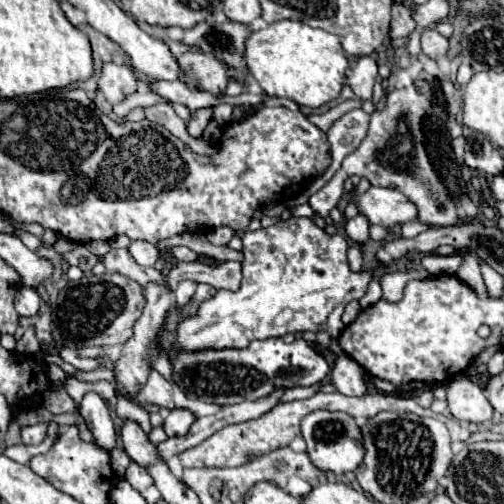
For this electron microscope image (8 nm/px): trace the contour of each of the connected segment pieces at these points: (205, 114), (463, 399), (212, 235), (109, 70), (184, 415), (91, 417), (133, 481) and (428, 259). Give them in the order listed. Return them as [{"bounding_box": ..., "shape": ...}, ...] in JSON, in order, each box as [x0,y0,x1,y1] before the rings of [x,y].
[{"bounding_box":[187,109,213,139],"shape":[[[201,109],[201,111],[197,111],[197,113],[189,119],[189,123],[187,123],[187,133],[189,133],[191,137],[195,137],[195,139],[201,139],[207,123],[211,121],[211,113],[213,113],[213,109]]]},{"bounding_box":[447,379,493,423],"shape":[[[455,379],[447,385],[447,403],[453,417],[469,423],[485,423],[493,419],[493,407],[483,389],[471,379]]]},{"bounding_box":[206,226,235,246],"shape":[[[228,226],[214,228],[206,233],[207,239],[214,245],[226,246],[234,236],[235,231]]]},{"bounding_box":[99,63,137,105],"shape":[[[105,63],[99,79],[99,91],[111,105],[121,103],[125,97],[137,91],[137,77],[129,65]]]},{"bounding_box":[165,409,197,437],"shape":[[[173,409],[167,413],[165,417],[165,433],[167,437],[175,437],[175,435],[187,435],[189,427],[197,421],[195,413],[189,411],[189,409]]]},{"bounding_box":[79,391,115,451],"shape":[[[89,391],[83,395],[79,407],[81,407],[81,417],[87,423],[87,429],[97,439],[97,445],[111,451],[115,447],[115,427],[107,403],[95,391]]]},{"bounding_box":[125,463,153,493],"shape":[[[131,463],[131,465],[127,467],[125,477],[127,477],[127,481],[131,486],[141,493],[153,484],[153,479],[151,475],[145,471],[145,467],[141,467],[141,465],[137,465],[137,463]]]},{"bounding_box":[421,253,461,275],"shape":[[[461,253],[441,257],[441,255],[425,255],[421,261],[421,267],[429,275],[441,275],[441,273],[455,273],[461,265]]]}]

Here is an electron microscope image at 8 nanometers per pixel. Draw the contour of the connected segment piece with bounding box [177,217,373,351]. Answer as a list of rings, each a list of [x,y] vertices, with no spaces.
[[[291,217],[279,221],[267,229],[245,231],[243,235],[243,281],[239,291],[217,291],[215,297],[203,301],[195,315],[185,317],[177,325],[177,347],[181,351],[203,349],[245,349],[253,339],[283,337],[285,333],[303,331],[327,331],[331,337],[339,337],[345,329],[341,315],[349,301],[357,301],[365,295],[371,273],[353,273],[347,265],[347,241],[341,235],[327,235],[307,217]]]

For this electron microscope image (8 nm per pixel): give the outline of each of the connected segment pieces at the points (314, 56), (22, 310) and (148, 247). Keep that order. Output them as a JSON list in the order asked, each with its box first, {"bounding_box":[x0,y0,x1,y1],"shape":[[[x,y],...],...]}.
[{"bounding_box":[245,21,349,107],"shape":[[[277,21],[251,33],[245,45],[249,73],[269,97],[289,97],[305,107],[321,107],[339,97],[349,67],[339,35],[313,29],[301,21]]]},{"bounding_box":[15,287,41,317],"shape":[[[21,287],[17,291],[17,297],[15,297],[15,307],[19,311],[19,315],[23,317],[33,317],[37,311],[39,311],[39,305],[41,305],[41,297],[35,289],[27,289],[27,287]]]},{"bounding_box":[129,241,159,267],"shape":[[[133,241],[129,245],[129,253],[133,255],[133,259],[143,265],[143,267],[153,267],[155,261],[159,259],[159,251],[155,245],[145,243],[145,241]]]}]

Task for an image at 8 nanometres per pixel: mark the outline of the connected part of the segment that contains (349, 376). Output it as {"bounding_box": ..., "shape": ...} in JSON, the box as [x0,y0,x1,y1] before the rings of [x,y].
{"bounding_box":[331,353,367,397],"shape":[[[341,353],[331,371],[331,383],[349,397],[361,397],[367,393],[367,385],[363,381],[363,369],[345,353]]]}

